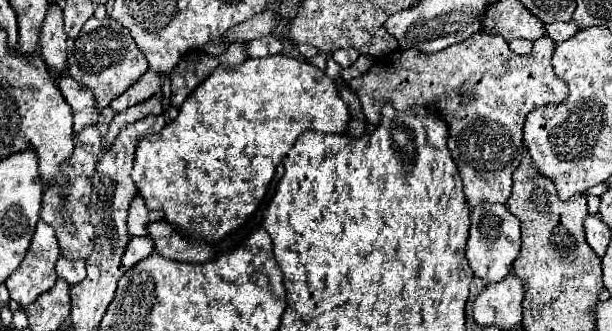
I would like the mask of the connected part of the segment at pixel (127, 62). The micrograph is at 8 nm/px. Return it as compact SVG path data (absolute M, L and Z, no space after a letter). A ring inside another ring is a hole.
M91 17L77 37L69 39L67 55L69 55L69 75L77 83L95 91L99 109L105 109L115 97L127 91L127 87L131 87L149 67L145 63L145 55L137 51L137 45L133 43L129 31L125 31L117 21L109 17L105 17L103 21Z

